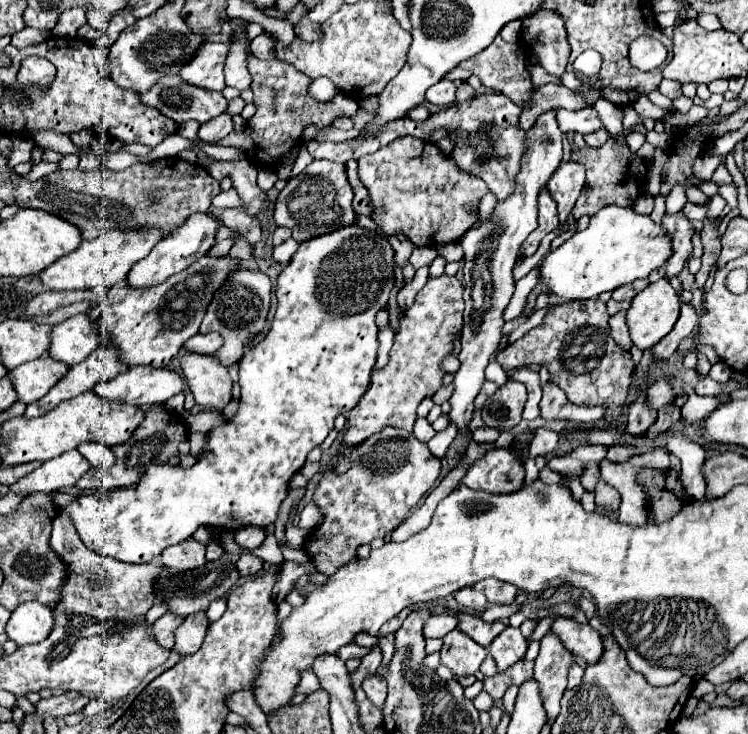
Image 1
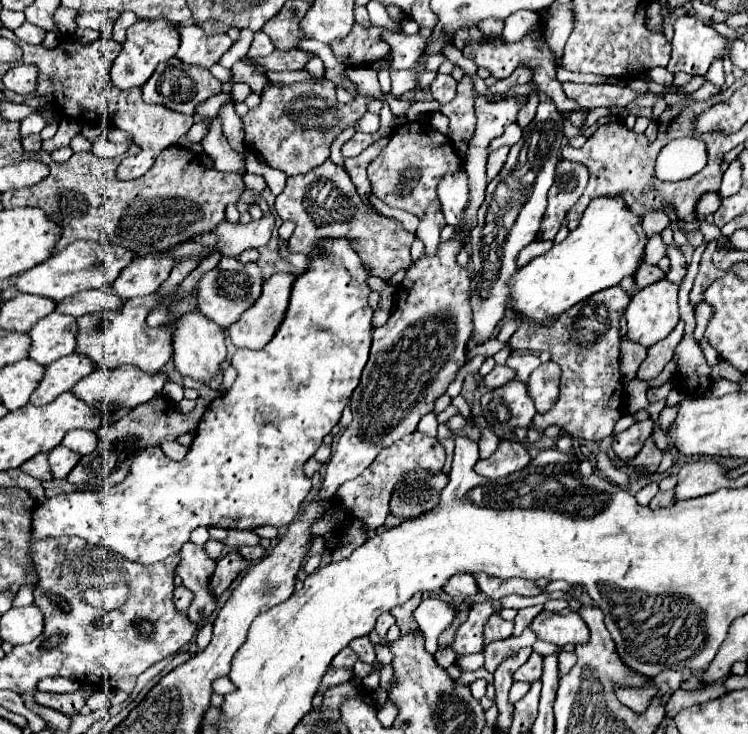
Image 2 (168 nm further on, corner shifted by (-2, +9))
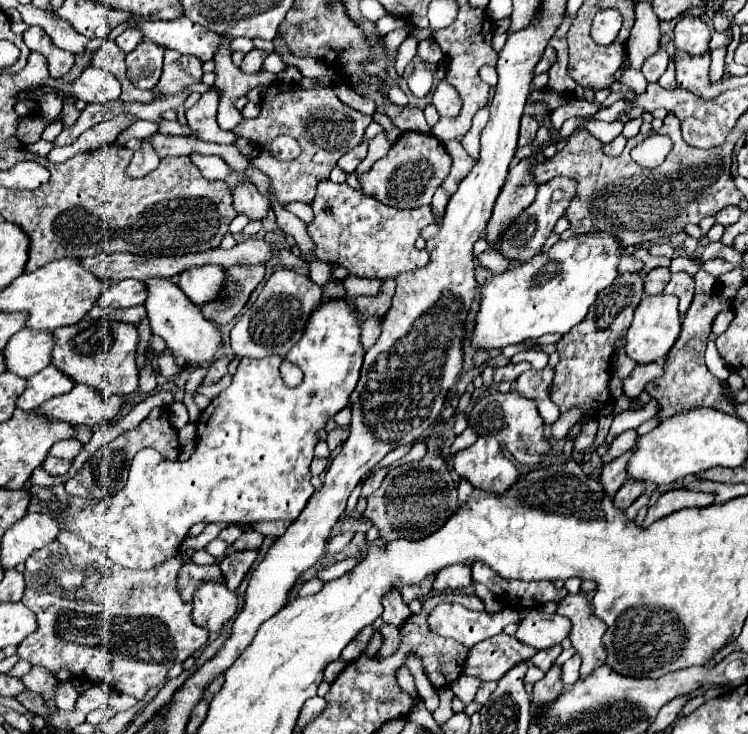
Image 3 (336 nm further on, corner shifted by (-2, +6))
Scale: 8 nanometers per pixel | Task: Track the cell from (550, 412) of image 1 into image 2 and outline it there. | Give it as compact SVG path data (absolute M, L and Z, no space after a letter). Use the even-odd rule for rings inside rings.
M549 361L541 363L527 379L527 393L533 397L533 403L539 413L547 413L559 397L559 365Z

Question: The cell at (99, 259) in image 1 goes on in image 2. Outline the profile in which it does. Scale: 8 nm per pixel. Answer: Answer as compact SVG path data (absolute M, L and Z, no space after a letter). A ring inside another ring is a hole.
M75 241L65 251L53 255L45 263L35 265L33 269L21 273L15 281L15 289L29 295L39 295L55 301L59 305L63 299L87 291L87 289L103 289L105 285L111 285L123 267L127 267L133 261L133 253L123 247L111 247L111 245L99 245L95 241Z

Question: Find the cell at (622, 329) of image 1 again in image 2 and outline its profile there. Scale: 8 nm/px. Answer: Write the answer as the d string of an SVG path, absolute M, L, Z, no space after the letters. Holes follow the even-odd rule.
M621 341L621 359L619 359L619 371L621 371L621 379L623 379L623 385L627 385L633 377L635 377L635 371L639 369L639 365L643 363L643 359L647 357L647 349L637 345L637 343L631 343L631 341Z

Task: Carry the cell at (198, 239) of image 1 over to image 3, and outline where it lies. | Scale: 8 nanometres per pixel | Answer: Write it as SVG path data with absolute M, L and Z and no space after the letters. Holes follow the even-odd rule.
M127 278L119 282L111 282L99 298L101 308L129 308L137 304L145 304L147 300L147 284L143 280Z

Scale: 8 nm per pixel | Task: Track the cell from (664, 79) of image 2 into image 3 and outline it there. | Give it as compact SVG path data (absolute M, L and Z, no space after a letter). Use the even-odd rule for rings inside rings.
M659 48L653 56L649 56L641 68L643 76L647 78L647 82L657 82L661 78L661 74L667 70L667 62L669 62L669 56L663 48Z

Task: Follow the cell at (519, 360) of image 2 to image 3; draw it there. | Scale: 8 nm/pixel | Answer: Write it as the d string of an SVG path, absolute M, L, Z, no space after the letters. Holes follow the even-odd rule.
M527 350L527 352L519 352L511 358L511 362L529 362L531 368L539 370L539 368L545 368L547 366L547 354L545 352L537 352L537 350Z

